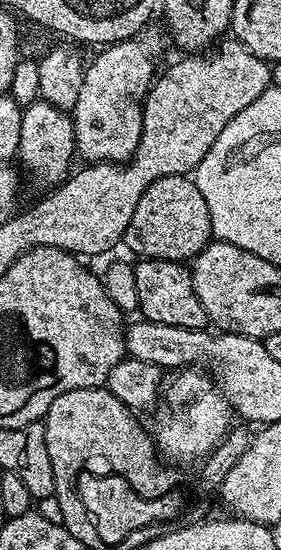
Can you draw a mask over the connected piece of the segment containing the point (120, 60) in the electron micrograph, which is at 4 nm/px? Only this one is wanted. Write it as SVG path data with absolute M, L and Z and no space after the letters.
M142 39L118 41L97 50L94 62L86 65L84 84L80 86L80 95L76 99L76 107L72 111L74 123L74 143L79 158L87 157L90 163L103 159L129 159L136 151L142 134L142 103L156 77L154 57Z

